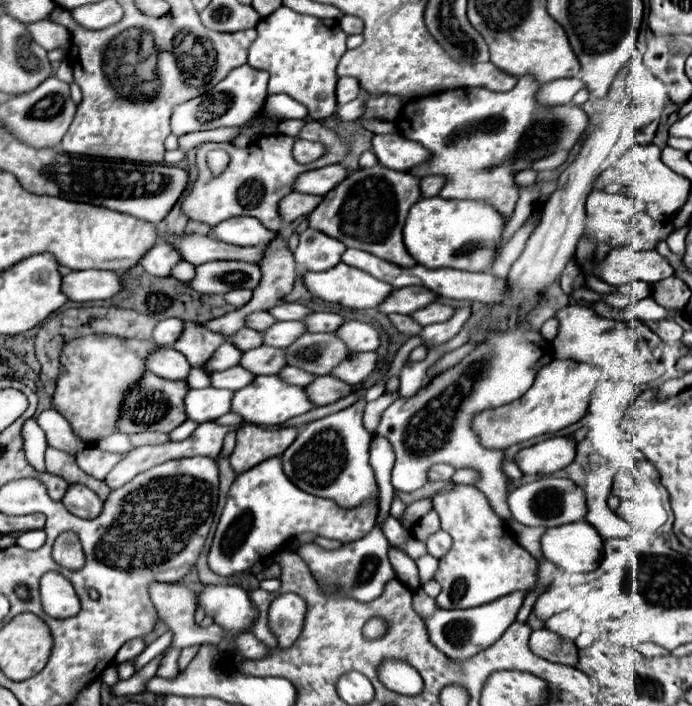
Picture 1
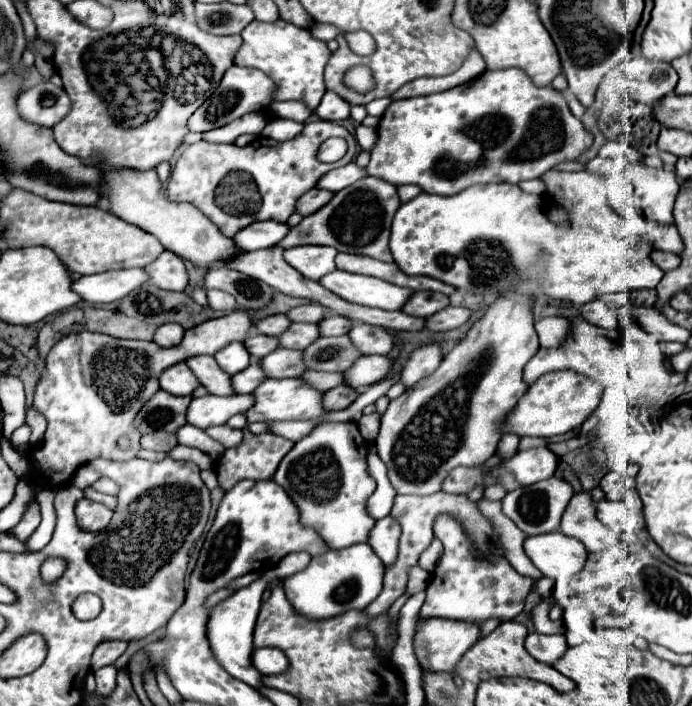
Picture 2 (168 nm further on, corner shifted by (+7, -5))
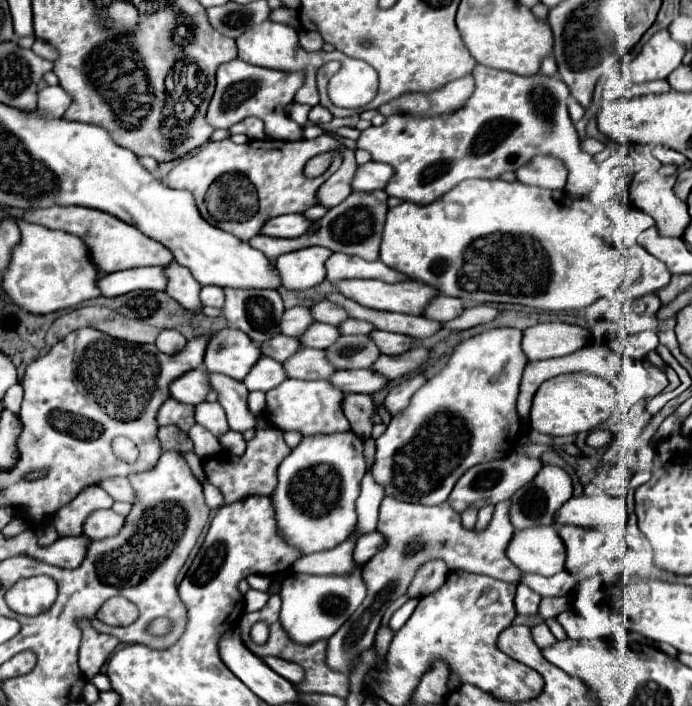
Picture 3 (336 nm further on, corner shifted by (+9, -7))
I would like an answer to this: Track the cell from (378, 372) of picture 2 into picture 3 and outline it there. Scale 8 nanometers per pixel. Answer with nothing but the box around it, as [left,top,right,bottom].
[370,347,428,379]

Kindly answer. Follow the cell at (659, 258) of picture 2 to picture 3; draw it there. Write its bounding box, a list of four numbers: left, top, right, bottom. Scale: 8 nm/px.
[620,253,670,299]

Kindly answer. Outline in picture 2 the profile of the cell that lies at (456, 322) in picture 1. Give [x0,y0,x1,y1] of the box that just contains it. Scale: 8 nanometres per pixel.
[400,343,442,389]

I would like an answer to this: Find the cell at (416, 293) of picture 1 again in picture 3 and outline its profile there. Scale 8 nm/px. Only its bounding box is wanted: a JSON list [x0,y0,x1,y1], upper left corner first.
[424,295,464,321]

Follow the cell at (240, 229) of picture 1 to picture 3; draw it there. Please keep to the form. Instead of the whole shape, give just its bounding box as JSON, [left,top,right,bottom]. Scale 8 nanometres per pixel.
[260,215,312,239]

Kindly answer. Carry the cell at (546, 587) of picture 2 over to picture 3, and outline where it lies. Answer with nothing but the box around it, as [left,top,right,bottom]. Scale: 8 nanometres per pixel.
[516,583,542,615]

